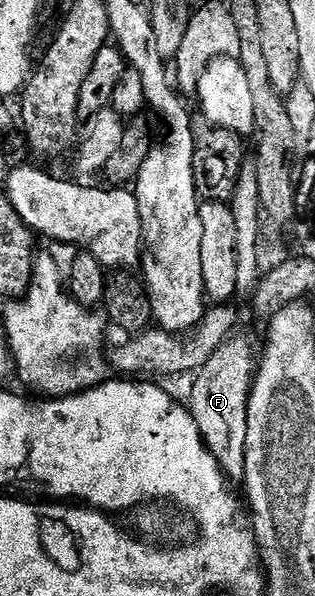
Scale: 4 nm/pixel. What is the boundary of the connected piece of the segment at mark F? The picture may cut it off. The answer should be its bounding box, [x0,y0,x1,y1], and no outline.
[190,335,254,481]

